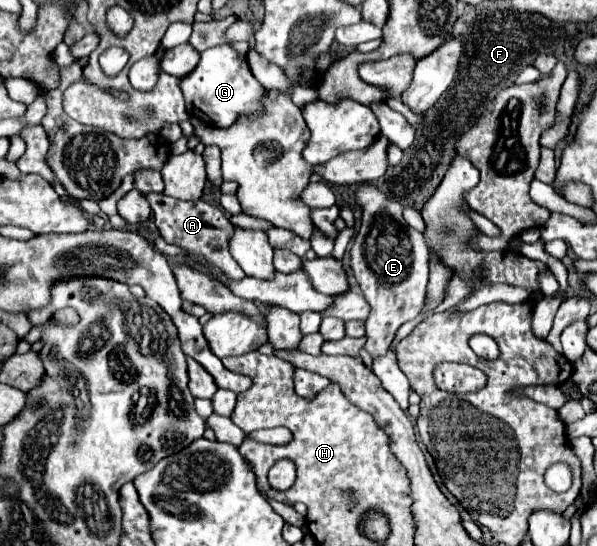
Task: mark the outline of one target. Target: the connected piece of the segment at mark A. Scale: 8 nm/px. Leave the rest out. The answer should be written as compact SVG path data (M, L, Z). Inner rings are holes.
M146 194L146 200L150 202L150 208L154 214L154 224L160 230L160 236L168 244L178 244L178 246L190 250L194 256L202 256L210 264L218 266L228 278L241 280L246 276L239 264L234 262L232 254L228 252L228 240L230 240L234 228L220 208L216 208L204 200L182 202L182 200L164 196L164 194Z

